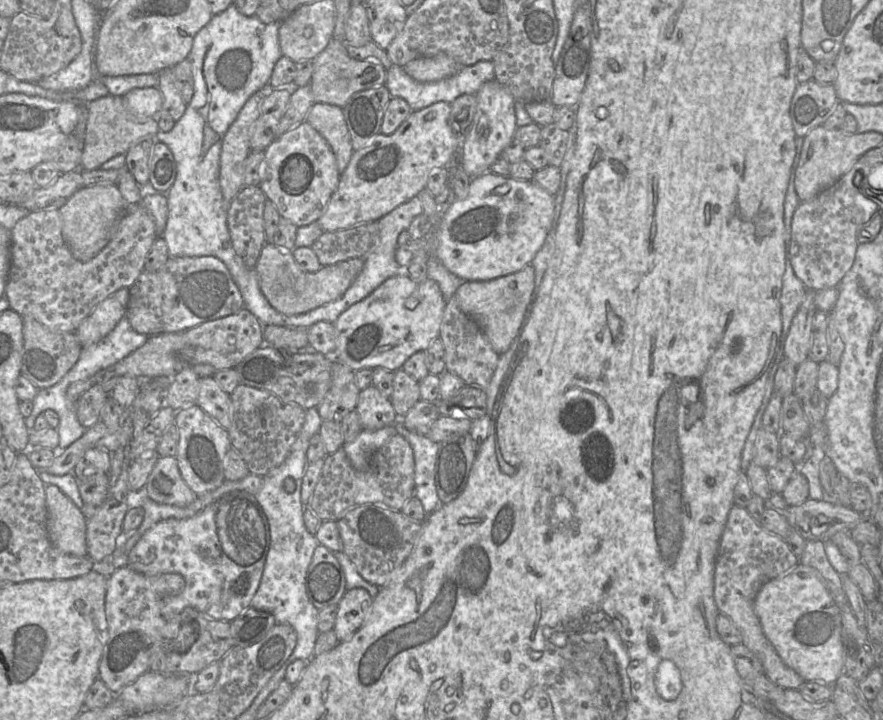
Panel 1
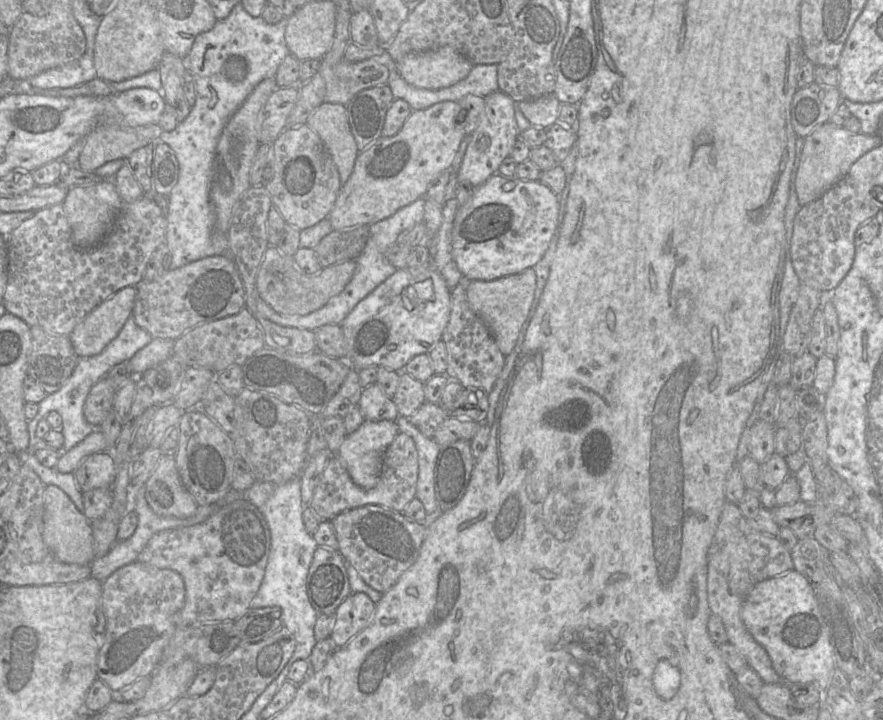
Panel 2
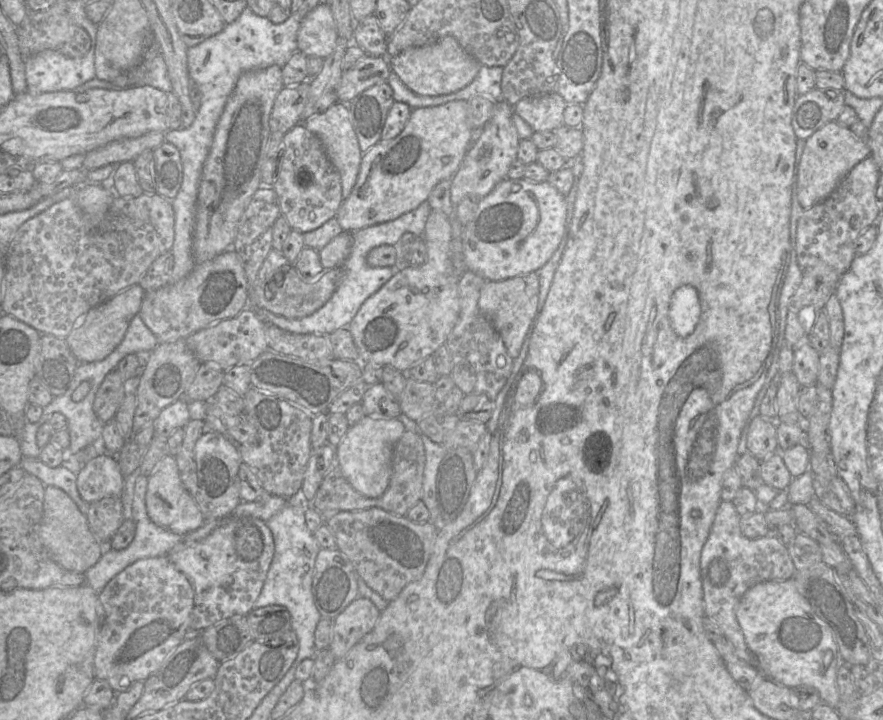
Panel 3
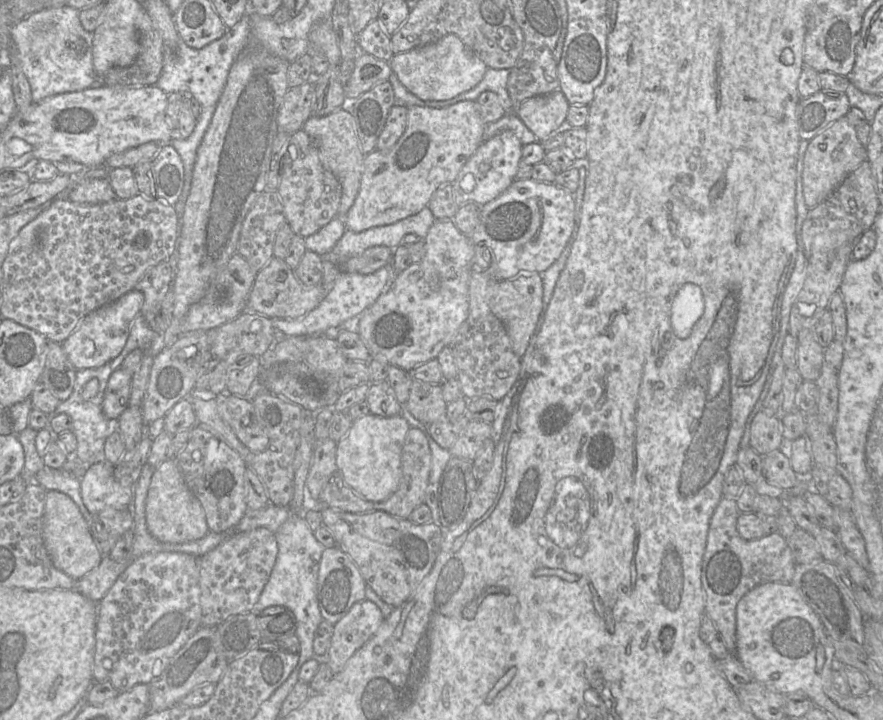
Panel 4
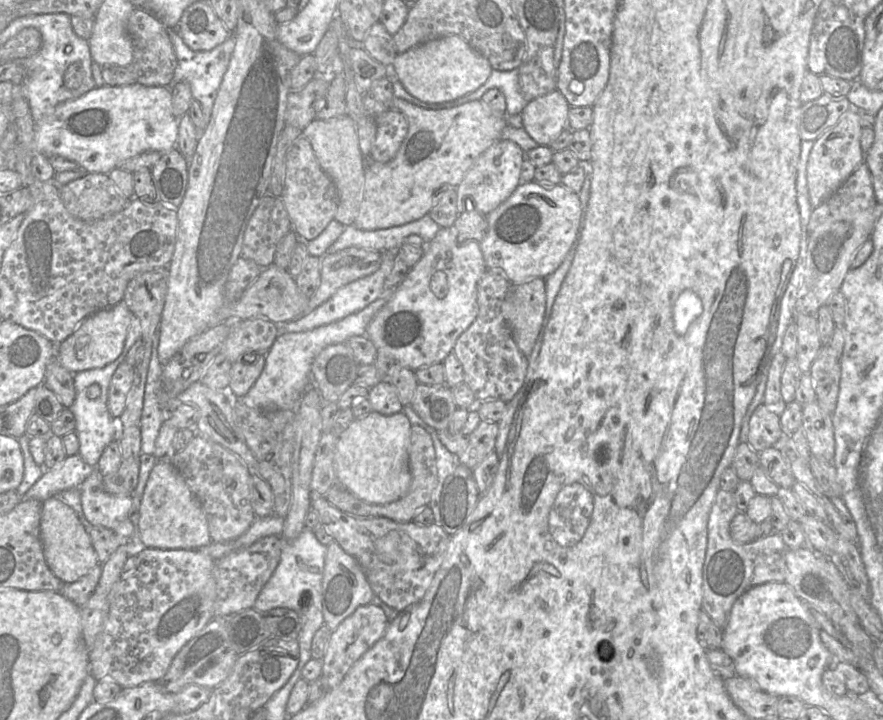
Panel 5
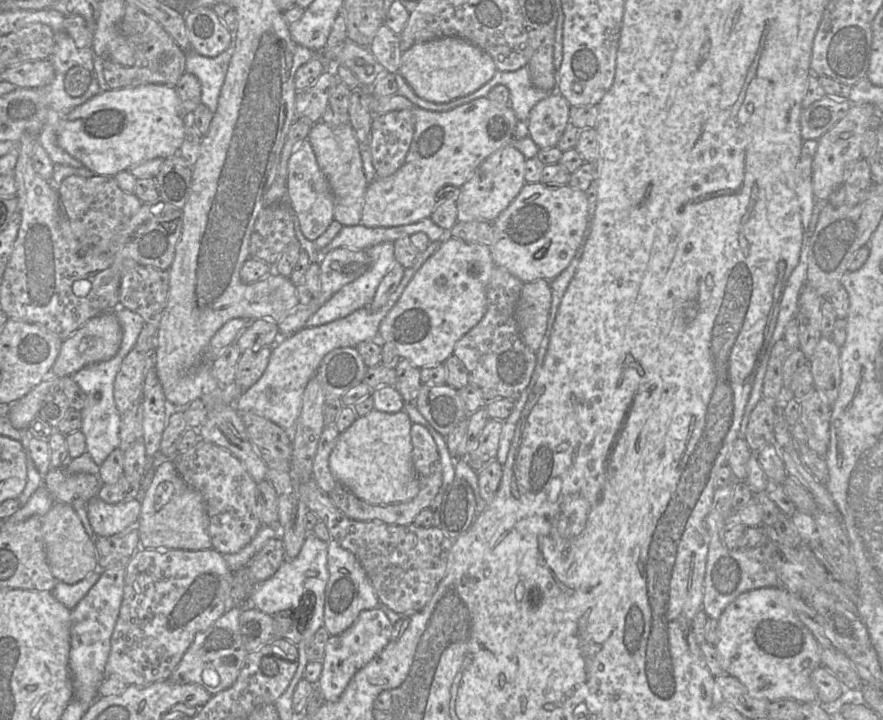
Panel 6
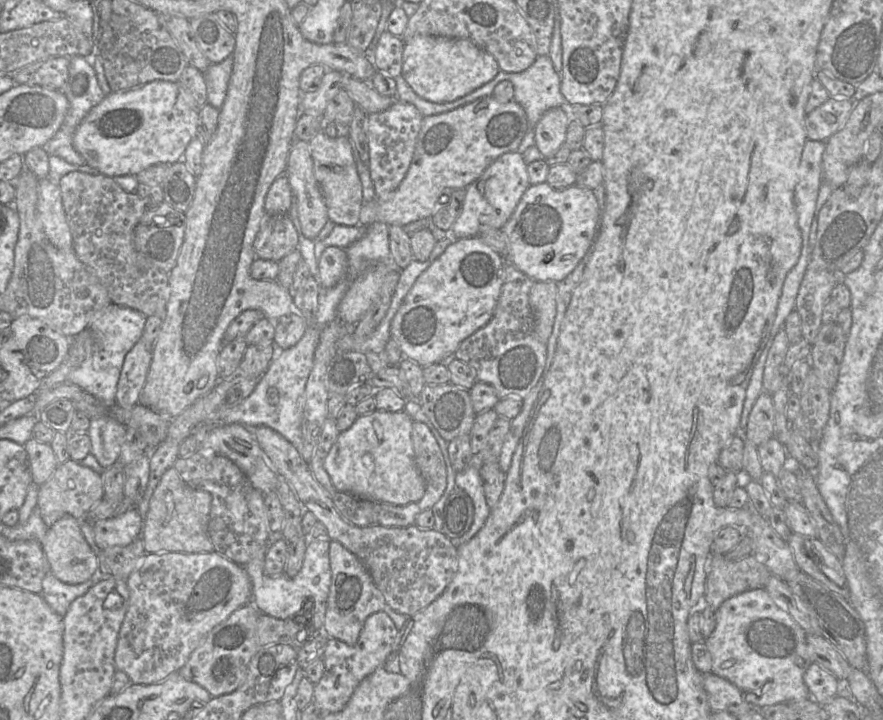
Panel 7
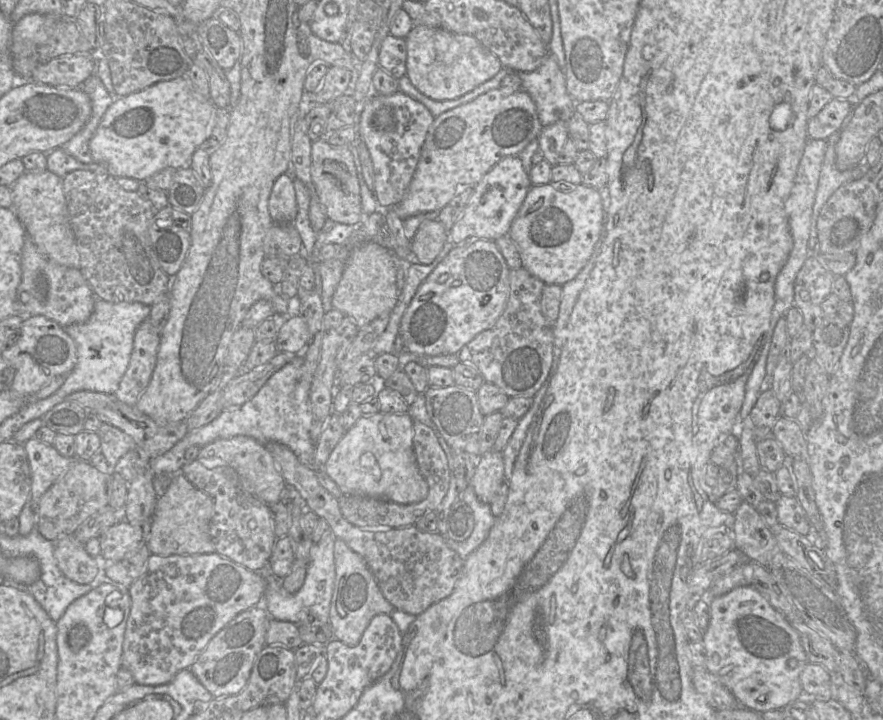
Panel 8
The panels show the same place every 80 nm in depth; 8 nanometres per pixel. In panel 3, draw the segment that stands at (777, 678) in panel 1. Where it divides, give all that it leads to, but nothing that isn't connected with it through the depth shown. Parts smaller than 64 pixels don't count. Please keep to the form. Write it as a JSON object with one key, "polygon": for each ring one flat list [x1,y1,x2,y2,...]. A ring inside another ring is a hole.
{"polygon":[[722,500,700,556,704,612,719,626,722,636,731,643,739,660,758,669,756,658,748,649,737,622,737,605,744,593,755,584,790,579,796,570,786,545,776,535,747,538,741,532,739,521,740,515,733,502]]}

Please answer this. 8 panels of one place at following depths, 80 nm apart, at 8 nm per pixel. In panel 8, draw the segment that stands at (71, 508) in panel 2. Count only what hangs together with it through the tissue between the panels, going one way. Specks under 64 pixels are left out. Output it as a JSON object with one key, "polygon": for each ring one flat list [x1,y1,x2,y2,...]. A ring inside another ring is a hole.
{"polygon":[[73,535,62,537,54,543,54,556,62,573,76,583,90,584,98,573,96,559,87,553,85,545,79,543]]}

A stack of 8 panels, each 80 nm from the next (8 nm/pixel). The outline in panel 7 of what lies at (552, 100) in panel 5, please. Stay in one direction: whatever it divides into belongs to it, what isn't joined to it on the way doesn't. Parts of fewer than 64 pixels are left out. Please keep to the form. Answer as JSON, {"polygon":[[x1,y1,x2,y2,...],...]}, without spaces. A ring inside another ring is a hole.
{"polygon":[[562,107,548,109,533,128,535,145,543,158,552,156,566,140,570,121,568,110]]}

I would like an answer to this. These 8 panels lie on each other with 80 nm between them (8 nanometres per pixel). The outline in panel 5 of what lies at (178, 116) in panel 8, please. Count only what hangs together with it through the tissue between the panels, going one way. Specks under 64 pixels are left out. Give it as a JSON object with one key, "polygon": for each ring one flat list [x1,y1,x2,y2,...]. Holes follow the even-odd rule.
{"polygon":[[140,84,95,88,82,97,60,103,51,115,34,123,33,152,50,158,59,156,76,162,88,173,108,174,117,165,139,154,156,151,166,153,177,148,179,119,173,115,172,89]]}

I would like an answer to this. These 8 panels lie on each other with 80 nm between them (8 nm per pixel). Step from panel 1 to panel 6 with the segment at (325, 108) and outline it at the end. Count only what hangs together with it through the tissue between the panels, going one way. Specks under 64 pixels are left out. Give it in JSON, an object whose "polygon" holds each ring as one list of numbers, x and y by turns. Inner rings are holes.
{"polygon":[[318,121,312,125,307,140,310,142,317,164,332,190,334,220,343,226,360,224,368,183,363,170,359,142,350,123,331,127,323,121]]}

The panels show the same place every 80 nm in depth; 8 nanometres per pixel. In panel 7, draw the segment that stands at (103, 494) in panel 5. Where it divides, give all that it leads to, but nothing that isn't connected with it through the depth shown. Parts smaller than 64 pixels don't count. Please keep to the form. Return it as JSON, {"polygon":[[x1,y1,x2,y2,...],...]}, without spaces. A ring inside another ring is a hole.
{"polygon":[[136,507,116,517,93,524,96,545,100,550,113,546,126,546,141,538,143,520]]}

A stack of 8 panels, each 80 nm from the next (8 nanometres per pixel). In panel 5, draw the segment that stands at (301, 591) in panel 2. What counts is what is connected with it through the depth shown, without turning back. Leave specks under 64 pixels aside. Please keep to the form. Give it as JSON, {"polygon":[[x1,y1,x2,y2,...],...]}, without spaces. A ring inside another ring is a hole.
{"polygon":[[306,527,296,539,291,541,282,539,282,551,279,564,270,579,268,580,268,582,260,591,253,607,260,613,267,612,273,608,278,607,292,609,297,612,301,620,301,630,297,638,299,643,298,664,301,664,301,666,305,666,306,663,310,659,312,659,311,645,313,637,316,631,324,624,324,618,322,613,322,580,326,552,327,546,321,544,316,538,314,532]]}

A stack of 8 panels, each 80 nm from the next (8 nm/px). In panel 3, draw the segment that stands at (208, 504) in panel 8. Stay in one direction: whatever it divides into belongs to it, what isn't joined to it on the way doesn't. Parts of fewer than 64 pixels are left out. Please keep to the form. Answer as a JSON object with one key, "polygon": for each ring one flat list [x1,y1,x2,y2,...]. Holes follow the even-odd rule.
{"polygon":[[165,456,148,477,145,501,151,521,175,534,185,535,197,530,205,522,199,506,180,479,179,469,173,456]]}

